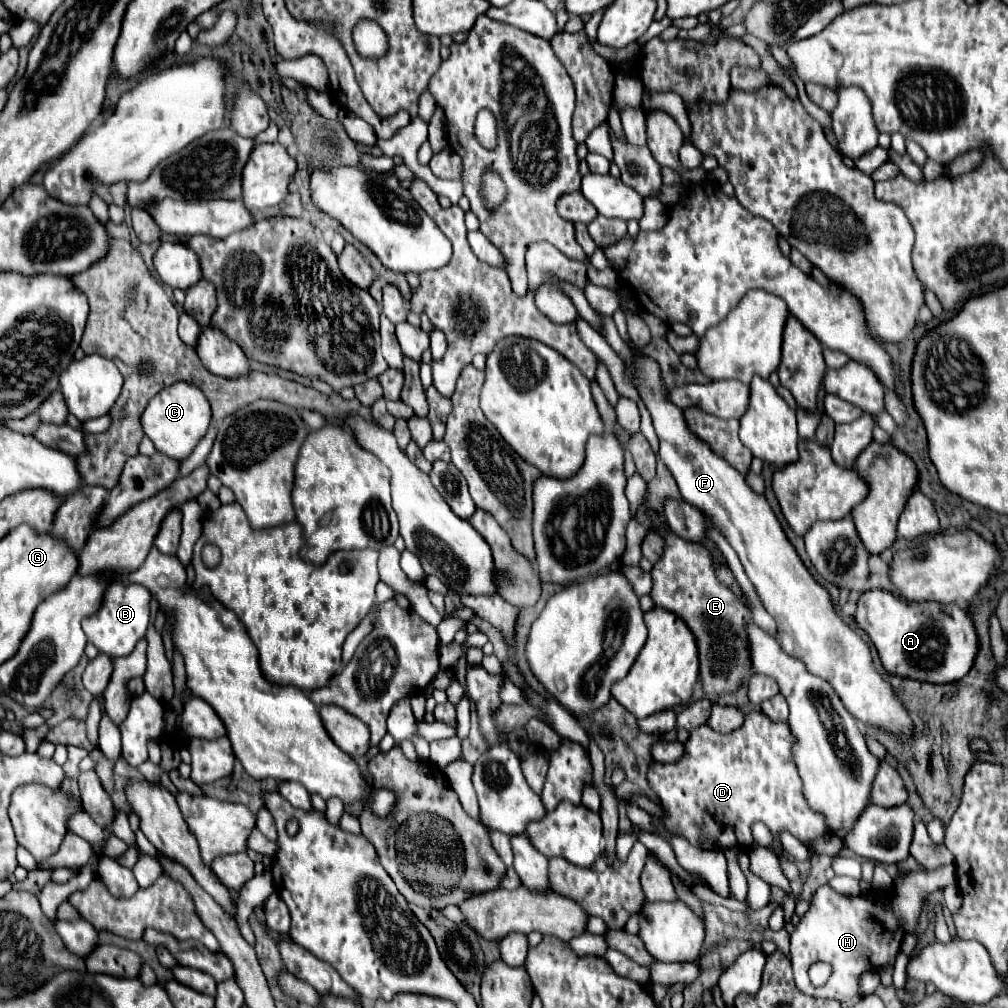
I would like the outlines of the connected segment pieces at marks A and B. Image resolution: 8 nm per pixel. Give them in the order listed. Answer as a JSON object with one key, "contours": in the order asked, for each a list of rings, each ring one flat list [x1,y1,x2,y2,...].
{"contours":[[[873,588,859,598,855,618,873,640,883,668,903,678,909,676,931,684,961,680,971,670,979,652,973,618,957,604,909,602,893,592]],[[113,582,105,594,105,602,101,610,93,616,87,616,83,620,83,632,87,636,87,642,93,644,99,652,119,658,129,656,135,648,135,644,145,636,147,624,149,624,149,600,151,594,141,584,129,584,129,582]]]}

